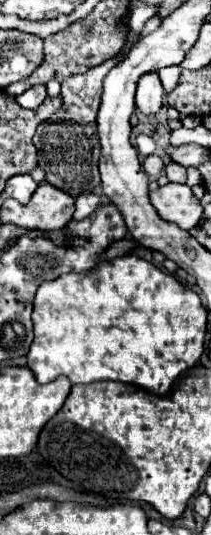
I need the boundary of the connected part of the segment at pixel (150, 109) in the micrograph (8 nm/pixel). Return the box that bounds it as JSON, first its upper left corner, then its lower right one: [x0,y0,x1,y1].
[136,73,164,115]

